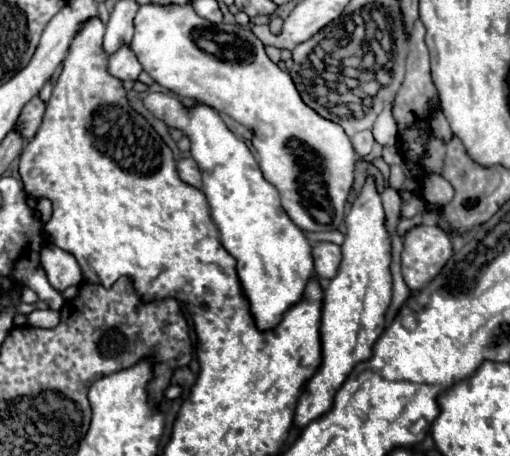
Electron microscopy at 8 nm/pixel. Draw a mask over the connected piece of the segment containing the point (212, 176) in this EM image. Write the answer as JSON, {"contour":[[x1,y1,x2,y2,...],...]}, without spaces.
{"contour":[[148,92,144,106,190,138,190,152,202,172,212,220,220,230,222,246,236,258,236,272,256,328,262,332,276,328,284,312,304,298,304,290,314,278,308,238,284,212,278,190,262,176,248,146,224,126,216,110,204,104,186,110,176,98,160,92]]}

